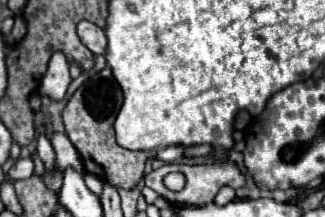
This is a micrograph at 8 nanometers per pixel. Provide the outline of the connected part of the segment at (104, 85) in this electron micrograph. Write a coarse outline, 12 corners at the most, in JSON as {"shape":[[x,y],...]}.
{"shape":[[107,66],[63,110],[85,172],[135,188],[155,152],[123,150],[123,92]]}

